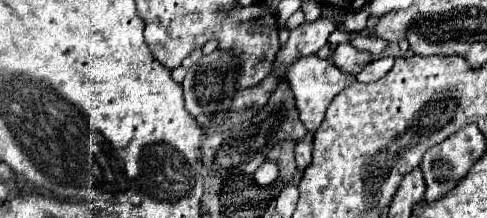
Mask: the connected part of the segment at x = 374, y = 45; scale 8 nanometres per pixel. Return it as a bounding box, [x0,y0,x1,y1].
[351,35,387,55]

